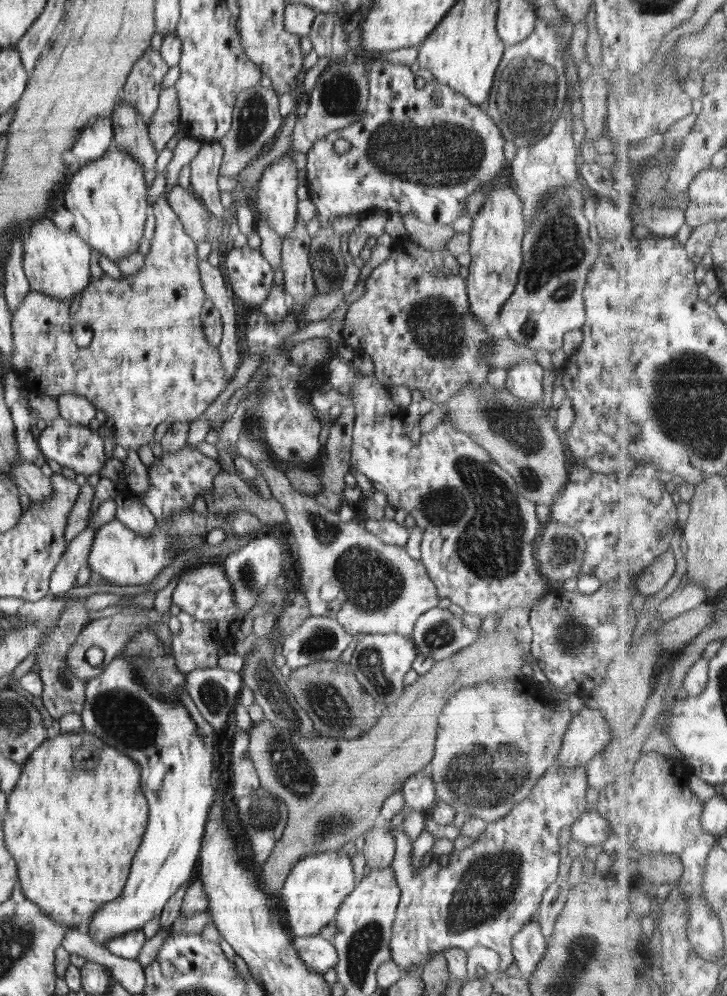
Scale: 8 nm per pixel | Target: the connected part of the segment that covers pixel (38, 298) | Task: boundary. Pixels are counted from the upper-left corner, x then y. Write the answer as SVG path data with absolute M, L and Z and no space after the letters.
M184 136L180 139L180 142L173 151L173 158L168 166L166 166L166 185L165 192L160 195L160 198L155 202L150 212L156 218L156 232L154 238L150 240L151 247L144 267L136 273L136 275L125 275L122 273L121 280L114 280L105 273L99 280L93 280L90 278L90 285L86 287L86 290L82 291L82 295L78 295L76 299L70 299L70 301L60 301L52 297L45 296L44 294L30 290L30 293L26 295L24 301L17 306L17 311L11 315L11 329L13 336L13 351L10 356L13 371L23 383L28 393L34 392L35 394L48 394L50 396L58 397L61 394L72 393L78 396L87 398L94 406L95 409L108 412L112 416L112 422L114 422L113 429L115 430L115 442L123 446L125 449L133 448L138 450L144 444L148 444L152 434L155 432L157 426L160 426L163 422L172 422L179 424L180 422L191 422L197 417L200 417L208 406L212 404L227 385L227 376L224 372L221 356L219 353L219 347L213 346L211 342L207 341L204 334L203 322L201 319L201 312L206 301L206 296L202 288L202 282L199 271L199 261L196 253L197 243L188 236L188 233L184 231L184 227L178 215L172 211L166 194L172 188L178 185L179 174L182 171L184 165L188 165L196 157L199 152L199 148L202 143L192 137Z

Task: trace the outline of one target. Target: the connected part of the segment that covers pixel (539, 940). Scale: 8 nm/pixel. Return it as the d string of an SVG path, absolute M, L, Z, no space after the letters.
M536 917L514 935L512 948L516 966L520 971L519 976L530 978L547 950L547 941L544 940Z

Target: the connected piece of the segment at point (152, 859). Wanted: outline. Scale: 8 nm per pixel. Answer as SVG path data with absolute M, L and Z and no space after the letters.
M124 654L105 664L103 672L85 684L85 706L80 714L83 728L128 755L140 767L141 791L147 800L149 813L122 895L96 912L85 928L96 944L104 946L111 938L142 929L148 920L159 918L169 898L191 878L198 863L207 816L215 801L215 790L210 780L220 760L219 734L212 746L206 746L204 737L198 735L196 723L180 700L168 703L162 697L152 695L140 682L138 667L132 665Z

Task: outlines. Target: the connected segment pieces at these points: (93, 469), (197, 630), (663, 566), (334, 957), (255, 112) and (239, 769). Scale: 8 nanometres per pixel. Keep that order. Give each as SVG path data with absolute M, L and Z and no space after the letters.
M61 416L50 422L38 438L40 450L47 460L56 460L58 464L86 477L98 473L105 464L107 458L103 451L103 441L98 432L90 430L89 427L72 425Z
M184 610L177 618L181 629L171 641L176 668L182 674L188 674L197 669L217 667L220 657L212 630Z
M672 549L659 558L654 565L639 578L636 578L636 587L640 599L658 594L664 590L674 576L678 574L678 558L676 552Z
M321 935L295 937L293 943L299 957L310 970L323 975L334 969L338 962L338 953L332 941Z
M260 83L240 91L231 114L231 129L216 141L218 145L224 147L219 169L220 176L237 178L249 163L265 153L264 146L270 141L270 138L276 136L278 128L284 122L284 116L281 115L279 109L279 98L280 95L273 87L264 87Z
M238 728L232 744L232 792L233 796L243 797L260 787L258 771L248 752L249 733Z

